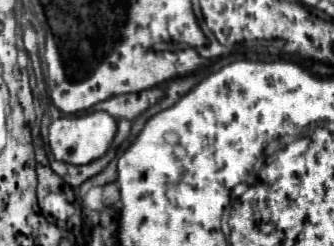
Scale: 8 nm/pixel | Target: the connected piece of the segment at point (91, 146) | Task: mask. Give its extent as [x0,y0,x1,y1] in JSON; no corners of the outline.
[48,112,117,164]

